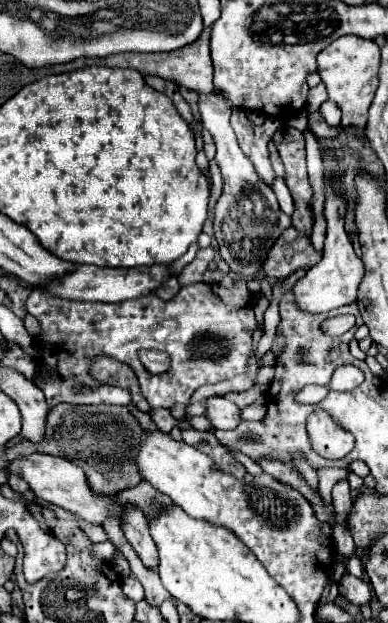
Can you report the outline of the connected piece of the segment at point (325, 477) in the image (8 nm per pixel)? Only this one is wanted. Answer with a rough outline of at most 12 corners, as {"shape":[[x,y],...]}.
{"shape":[[319,467],[321,495],[331,501],[331,489],[347,477],[347,469]]}

